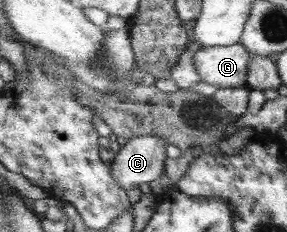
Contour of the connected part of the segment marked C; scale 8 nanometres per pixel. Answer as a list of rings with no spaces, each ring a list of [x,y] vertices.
[[[140,136],[120,147],[111,164],[120,187],[126,190],[149,184],[166,170],[166,144],[158,136]]]

